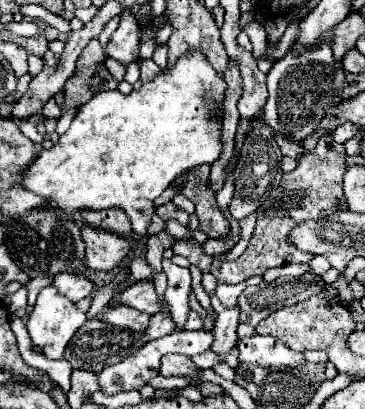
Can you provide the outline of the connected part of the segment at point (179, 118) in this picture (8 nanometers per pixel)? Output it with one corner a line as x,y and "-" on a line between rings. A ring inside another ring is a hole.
188,51
184,57
180,57
176,61
174,67
170,69
164,69
158,73
156,79
144,83
138,91
132,91
130,95
122,95
120,91
100,91
96,93
86,105
80,107
78,115
74,117
72,121
72,127
68,129
68,133
64,133
60,137
60,141
48,149
48,151
42,151
40,157
30,163
30,167
24,171
22,175
22,183
26,189
30,189
32,193
36,195
42,195
46,201
48,201
48,207
62,213
62,215
72,215
76,211
82,211
82,209
92,209
92,211
100,211
100,209
110,209
110,207
120,207
128,213
130,221
132,221
132,227
136,233
146,233
146,227
150,223
150,217
156,213
154,211
154,199
178,177
182,175
184,171
192,169
192,167
198,167
198,165
204,165
204,163
214,163
220,153
222,153
222,125
220,125
220,119
222,119
222,103
224,103
224,95
226,95
226,81
220,73
214,71
214,67
208,63
206,55
202,51

